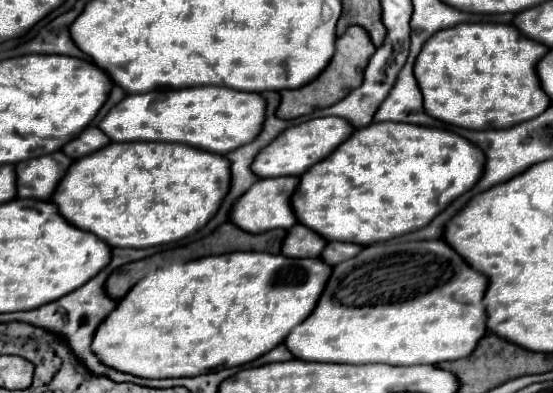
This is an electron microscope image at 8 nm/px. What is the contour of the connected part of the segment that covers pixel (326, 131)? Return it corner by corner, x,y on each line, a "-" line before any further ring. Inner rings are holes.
319,117
319,119
309,119
305,123
293,125
289,129
285,129
283,133
279,133
265,149
261,149
257,153
257,157
253,159
253,173
257,173
257,177
265,179
265,177
283,177
283,175
303,175
311,165
323,161
337,145
341,145
341,141
345,141
349,135
353,133
353,127
349,127
349,123
341,117

